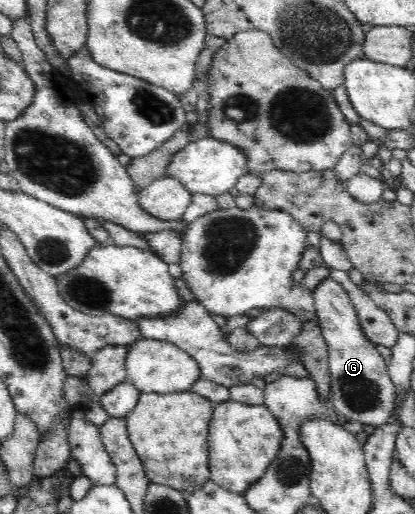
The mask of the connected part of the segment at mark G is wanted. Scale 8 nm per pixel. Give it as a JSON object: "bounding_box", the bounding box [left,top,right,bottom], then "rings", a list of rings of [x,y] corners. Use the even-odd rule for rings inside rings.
{"bounding_box":[313,276,396,427],"rings":[[[326,276],[315,286],[313,296],[317,320],[329,348],[333,406],[352,422],[375,427],[386,424],[396,414],[396,386],[389,377],[387,361],[364,334],[349,294],[340,283]]]}

